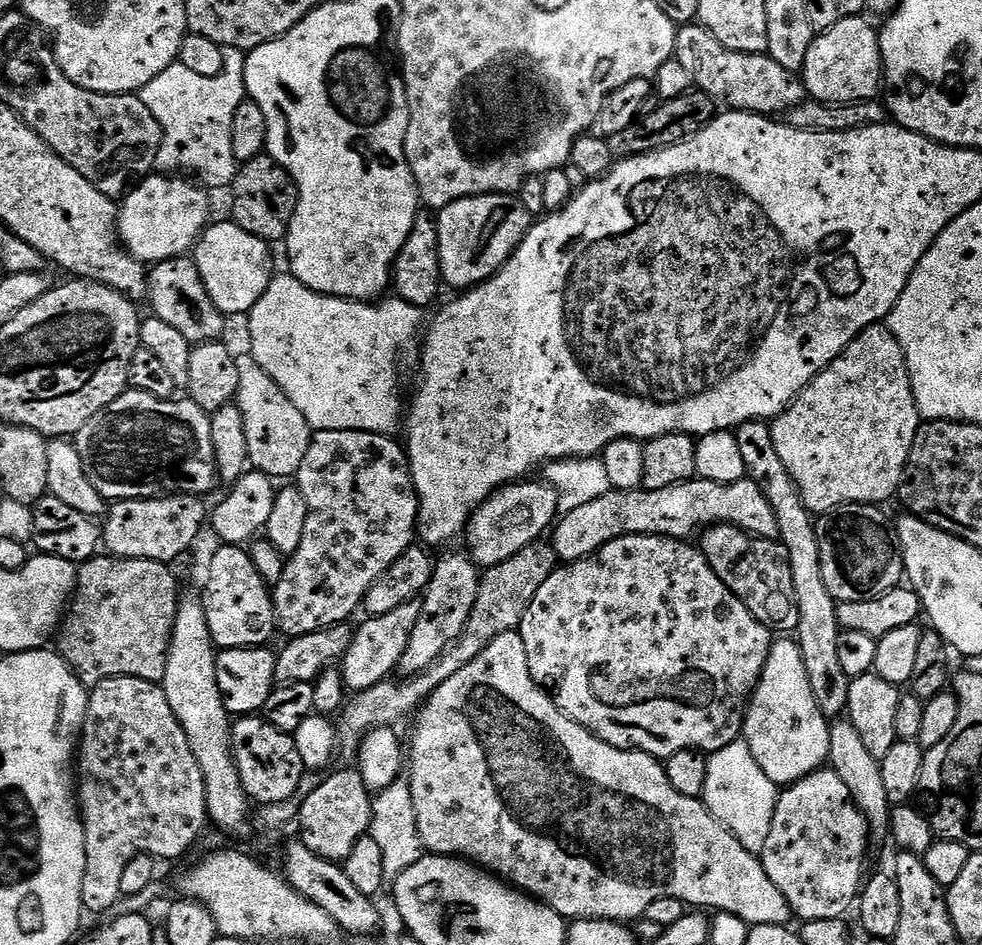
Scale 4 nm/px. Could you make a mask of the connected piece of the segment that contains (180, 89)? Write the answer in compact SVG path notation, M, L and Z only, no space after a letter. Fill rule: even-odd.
M225 48L224 68L214 78L206 78L177 62L140 89L140 100L146 102L146 110L158 118L158 126L162 130L155 167L157 173L176 174L181 168L184 172L197 172L204 176L203 183L209 189L231 189L238 161L230 143L230 125L238 106L246 99L244 57L245 53L236 48Z

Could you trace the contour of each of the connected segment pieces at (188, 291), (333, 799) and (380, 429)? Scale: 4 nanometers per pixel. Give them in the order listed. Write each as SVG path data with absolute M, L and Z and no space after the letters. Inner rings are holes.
M183 255L155 261L147 277L146 300L152 303L151 315L162 318L162 322L180 331L193 346L223 337L226 317L220 313L218 306L214 306L210 294L206 294L206 286L202 282L202 274L198 274L195 259Z
M349 766L341 772L329 771L328 777L317 783L314 791L305 796L298 825L300 824L299 843L304 844L314 854L324 860L343 862L354 850L354 842L369 835L372 826L372 797L366 782L362 782L362 774L355 767Z
M276 274L266 294L262 294L247 313L251 356L298 408L313 433L358 430L392 436L401 431L400 351L415 340L417 343L426 324L426 312L405 300L388 299L380 298L375 302L343 300L340 296L310 290L297 276Z

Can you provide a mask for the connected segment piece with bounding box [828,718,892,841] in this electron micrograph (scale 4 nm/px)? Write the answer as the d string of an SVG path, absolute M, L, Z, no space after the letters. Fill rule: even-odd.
M847 718L835 721L830 727L828 764L831 771L836 772L838 778L842 778L842 782L846 782L858 810L866 818L871 839L887 841L892 823L892 808L886 798L886 785L882 782L880 761L874 758L874 754L868 753L858 730L854 730L854 726Z

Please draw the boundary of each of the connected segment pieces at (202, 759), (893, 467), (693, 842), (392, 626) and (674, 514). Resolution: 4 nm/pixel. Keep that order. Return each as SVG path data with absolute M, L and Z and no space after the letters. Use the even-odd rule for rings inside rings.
M181 599L176 611L172 641L168 647L162 687L166 702L170 702L170 710L174 710L174 718L178 718L186 734L186 742L190 742L190 750L202 770L209 821L232 832L239 824L250 820L250 801L244 794L244 787L232 758L233 721L226 706L222 706L222 694L218 694L216 653L203 603L199 599Z
M881 322L864 328L826 370L822 370L805 386L787 410L770 427L774 447L782 457L790 478L800 491L802 502L813 514L832 512L844 504L883 505L897 495L900 479L914 446L916 431L920 429L922 417L914 402L914 390L898 338Z
M519 631L507 632L470 666L458 670L454 678L442 682L438 690L429 694L422 707L415 713L416 725L412 728L412 748L410 744L410 783L412 797L414 798L414 814L418 818L418 834L422 838L425 849L429 853L438 856L455 856L463 858L497 876L522 892L527 892L540 903L550 906L565 921L573 920L614 920L617 922L633 922L640 920L646 914L646 906L650 902L658 902L658 898L678 898L685 906L691 906L696 910L709 910L713 913L736 915L746 925L778 926L787 925L793 919L790 902L770 882L770 874L760 864L760 857L755 852L747 852L708 812L703 799L686 794L678 794L674 786L670 786L670 778L666 774L664 764L657 757L639 750L627 748L615 748L613 744L607 744L596 737L589 728L583 728L578 722L574 722L563 712L552 697L544 689L539 688L528 669L526 662L526 646L522 646L522 638Z
M411 600L398 606L398 610L390 610L390 614L367 617L363 621L365 624L353 631L350 646L344 659L338 664L338 671L344 677L344 686L349 693L370 690L370 686L389 679L399 669L400 659L402 654L406 654L406 646L410 642L410 633L414 630L420 606L420 600Z
M747 478L729 484L719 484L709 480L687 480L678 486L666 486L666 490L637 490L635 492L618 492L609 490L602 498L594 498L594 502L586 502L586 506L578 506L578 510L563 513L557 519L550 532L550 545L556 552L557 561L573 564L575 560L594 554L606 542L614 542L614 538L623 536L671 536L688 538L691 532L711 528L713 524L733 524L750 536L759 536L762 540L776 540L780 535L778 518L774 518L774 510L770 510L770 502L766 502L766 494L754 486Z

